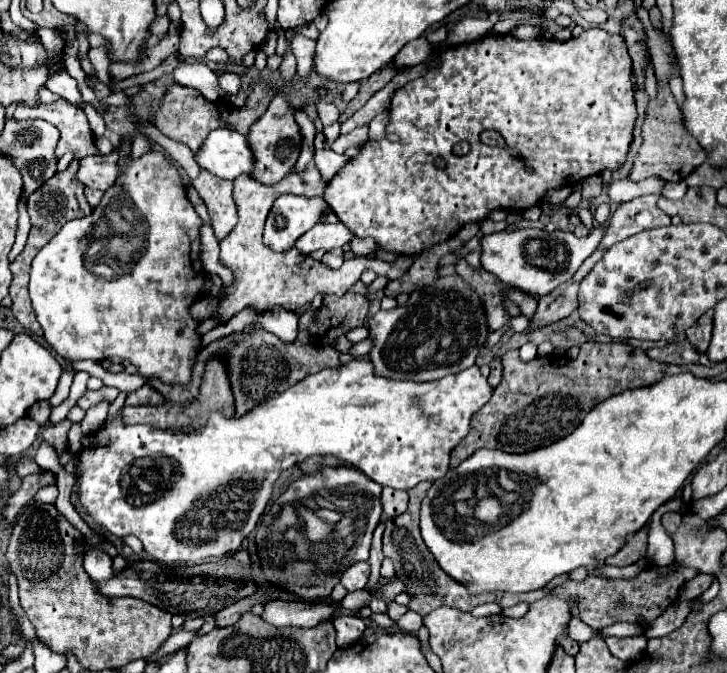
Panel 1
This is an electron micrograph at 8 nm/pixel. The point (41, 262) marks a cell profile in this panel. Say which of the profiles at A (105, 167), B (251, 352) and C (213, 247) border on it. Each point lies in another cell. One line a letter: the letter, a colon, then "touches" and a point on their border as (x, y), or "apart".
A: touches (119, 171)
B: touches (178, 383)
C: touches (200, 250)

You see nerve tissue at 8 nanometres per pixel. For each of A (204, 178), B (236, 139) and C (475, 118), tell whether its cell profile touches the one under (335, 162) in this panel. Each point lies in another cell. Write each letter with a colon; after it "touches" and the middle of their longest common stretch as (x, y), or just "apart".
A: apart
B: apart
C: touches (339, 169)

